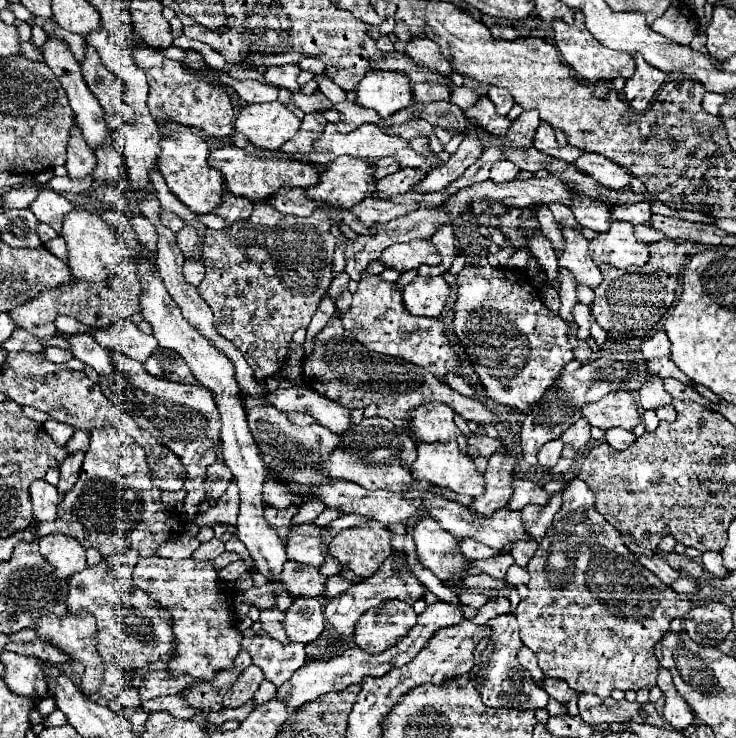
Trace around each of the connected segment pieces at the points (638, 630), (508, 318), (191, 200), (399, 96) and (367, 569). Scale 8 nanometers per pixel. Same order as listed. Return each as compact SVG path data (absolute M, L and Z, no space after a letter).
M574 478L562 492L562 508L542 538L538 552L526 566L530 572L530 594L516 608L520 638L536 654L538 666L546 676L568 682L578 694L608 698L616 688L634 692L640 688L652 690L658 678L654 646L670 630L674 618L690 612L692 602L678 600L678 592L660 584L652 572L638 564L620 532L596 512L594 502L592 490L580 478Z
M482 254L480 266L466 266L458 274L456 284L456 336L460 338L462 350L468 354L468 360L478 372L486 394L498 404L504 404L518 412L528 412L530 406L536 404L544 396L544 392L554 384L562 368L574 358L572 346L568 342L566 322L544 306L544 302L538 298L538 292L524 274L516 274L510 268L492 268L486 262L486 254Z
M168 122L166 128L172 134L164 136L160 142L162 154L158 158L158 170L164 176L170 192L176 194L176 198L196 214L214 212L214 208L218 208L218 204L222 202L220 198L224 194L224 180L222 180L222 172L208 166L210 150L204 136L198 130L180 126L176 122Z
M368 72L356 90L356 104L374 108L382 118L412 104L412 86L402 72Z
M382 524L374 526L376 534L370 532L370 536L362 538L356 538L354 528L342 530L330 544L330 554L360 578L372 576L376 568L380 568L380 564L394 552L390 546L390 538L382 538Z

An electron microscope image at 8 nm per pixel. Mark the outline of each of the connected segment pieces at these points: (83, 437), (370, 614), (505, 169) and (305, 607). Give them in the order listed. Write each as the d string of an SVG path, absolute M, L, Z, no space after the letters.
M84 430L74 432L74 436L66 444L66 452L68 454L76 454L76 452L86 454L88 452L88 432L84 432Z
M386 600L360 616L354 628L354 642L370 654L380 654L414 626L416 612L410 604L402 600Z
M502 160L502 162L496 162L490 170L490 180L500 184L500 182L508 182L508 180L514 180L518 176L520 168L516 164L512 164L510 160Z
M294 598L292 606L286 610L284 630L290 642L310 644L324 630L324 612L318 606L318 598Z

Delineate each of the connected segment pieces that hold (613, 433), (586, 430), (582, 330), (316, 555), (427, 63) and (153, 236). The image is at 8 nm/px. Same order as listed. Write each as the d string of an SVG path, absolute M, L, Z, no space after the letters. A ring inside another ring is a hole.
M612 428L606 432L606 442L614 448L614 450L624 450L628 446L632 446L632 442L636 440L636 436L628 430L622 428Z
M580 418L576 424L572 424L564 434L562 434L562 442L564 444L572 444L576 450L578 448L582 448L584 444L588 444L588 440L590 440L590 424L588 424L588 420L584 420L584 418Z
M578 302L578 304L574 306L574 310L572 310L572 316L574 316L576 324L578 324L578 332L576 332L576 336L578 336L580 340L588 340L588 338L590 338L590 324L592 324L590 308Z
M314 524L292 526L290 536L286 540L288 560L300 562L300 564L310 564L310 566L320 566L324 562L322 546L320 546L322 530L324 528L318 528Z
M414 38L412 42L408 42L404 54L418 66L424 66L428 70L434 70L442 76L450 76L452 68L450 62L440 54L438 46L428 40L428 38Z
M136 216L130 220L136 236L138 236L138 242L152 254L156 254L156 248L158 248L158 234L156 234L156 228L154 224L144 218L144 216Z

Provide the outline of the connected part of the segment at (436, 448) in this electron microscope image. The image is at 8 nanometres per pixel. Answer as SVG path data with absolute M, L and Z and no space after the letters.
M436 442L436 444L420 444L418 446L418 458L412 466L412 478L414 480L426 480L434 486L448 488L458 494L468 494L468 496L480 496L484 494L484 474L480 474L472 462L470 456L462 454L458 450L456 442Z

